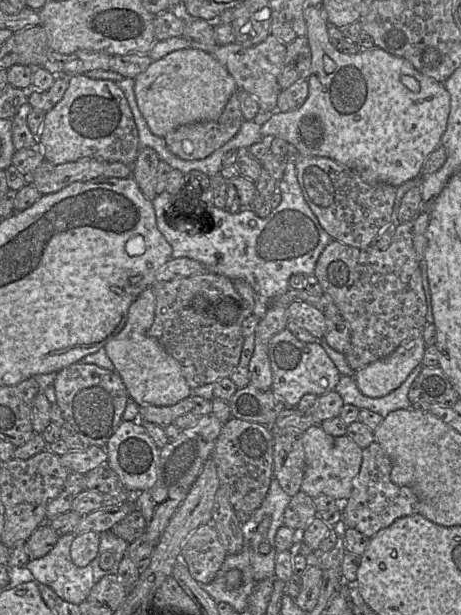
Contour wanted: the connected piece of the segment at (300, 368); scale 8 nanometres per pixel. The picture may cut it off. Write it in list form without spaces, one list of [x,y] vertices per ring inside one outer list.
[[[288,328],[271,338],[268,356],[272,370],[271,391],[286,408],[295,408],[305,394],[321,396],[333,391],[340,380],[341,374],[319,341],[302,342]]]

